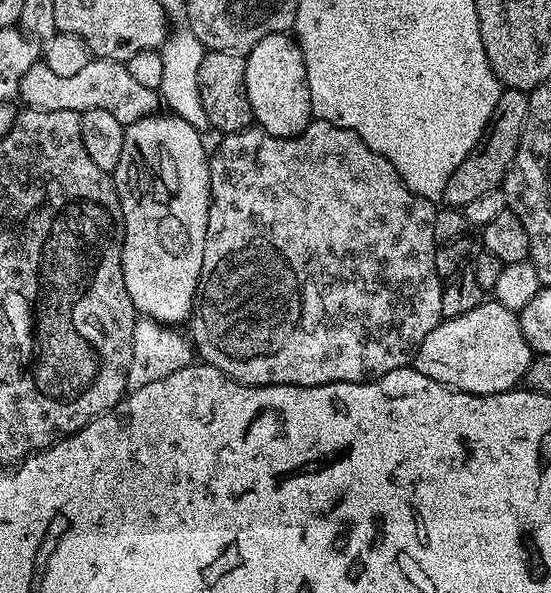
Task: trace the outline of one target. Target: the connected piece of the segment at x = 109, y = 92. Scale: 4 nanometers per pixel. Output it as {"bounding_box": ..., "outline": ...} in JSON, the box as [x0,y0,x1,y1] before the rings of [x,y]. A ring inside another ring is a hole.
{"bounding_box":[18,58,161,124],"outline":[[[92,58],[85,69],[73,73],[73,77],[60,77],[54,66],[46,62],[35,63],[25,77],[21,77],[18,98],[24,99],[28,108],[36,111],[56,111],[69,109],[80,113],[89,109],[109,109],[113,117],[123,124],[132,123],[146,115],[156,114],[161,107],[161,96],[158,91],[145,89],[133,77],[129,77],[126,62],[117,59]]]}

